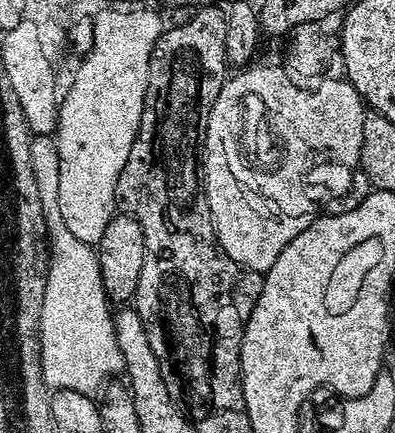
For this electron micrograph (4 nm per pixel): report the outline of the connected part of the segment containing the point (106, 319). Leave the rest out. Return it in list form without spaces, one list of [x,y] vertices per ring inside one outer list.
[[[33,135],[30,161],[48,233],[48,252],[51,254],[40,322],[42,378],[50,390],[66,389],[93,395],[113,379],[108,377],[120,374],[125,368],[125,357],[119,351],[113,331],[111,309],[109,313],[111,301],[105,296],[101,265],[97,262],[94,246],[75,239],[63,223],[63,213],[59,208],[56,140],[51,135]]]

